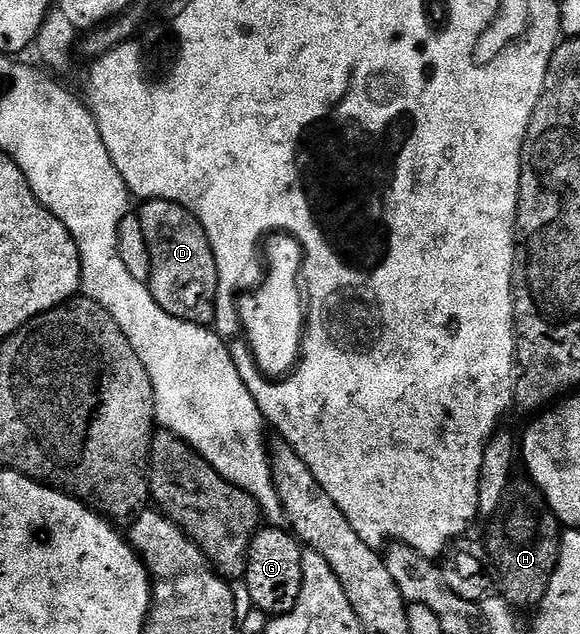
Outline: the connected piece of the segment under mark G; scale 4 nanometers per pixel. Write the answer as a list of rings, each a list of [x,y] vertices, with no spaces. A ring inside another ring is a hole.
[[[260,527],[251,538],[247,551],[247,596],[255,608],[268,612],[268,617],[284,616],[293,608],[299,597],[303,580],[303,554],[305,548],[290,531]]]

